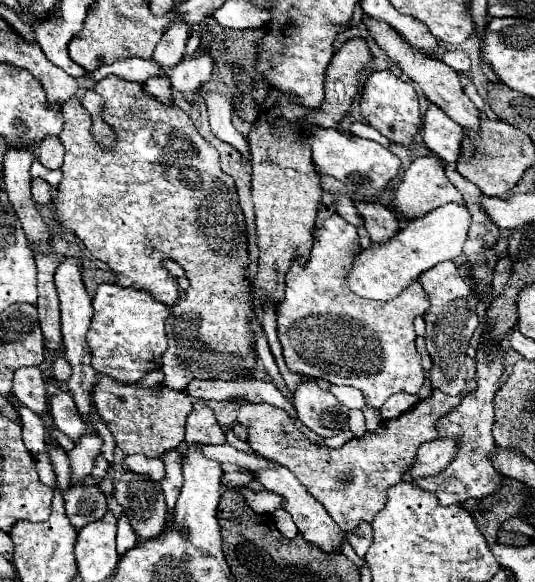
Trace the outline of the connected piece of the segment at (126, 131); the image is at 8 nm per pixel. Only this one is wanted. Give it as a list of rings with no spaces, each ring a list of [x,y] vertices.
[[[108,75],[106,79],[102,79],[102,91],[106,91],[106,101],[108,101],[108,113],[104,113],[104,121],[116,131],[116,143],[112,147],[100,147],[94,137],[92,137],[92,120],[87,110],[78,103],[78,99],[68,99],[62,107],[62,113],[64,113],[64,131],[60,133],[60,143],[64,145],[64,165],[62,165],[62,179],[60,179],[60,185],[58,185],[58,195],[56,199],[52,201],[52,209],[54,209],[54,221],[64,227],[68,233],[74,233],[78,239],[82,239],[82,243],[86,245],[86,249],[102,263],[106,263],[112,271],[116,271],[118,275],[118,285],[120,287],[134,287],[134,289],[144,289],[148,293],[154,295],[156,301],[166,301],[162,297],[166,297],[164,293],[166,291],[180,291],[178,285],[176,285],[176,279],[162,267],[162,263],[166,259],[172,259],[176,261],[184,271],[186,271],[186,277],[190,281],[190,287],[188,291],[184,291],[184,299],[178,299],[174,305],[172,305],[172,313],[170,313],[170,319],[166,321],[166,335],[168,335],[168,349],[166,353],[162,355],[162,371],[166,375],[164,379],[164,385],[172,391],[184,391],[188,387],[188,383],[192,379],[236,379],[238,375],[246,373],[250,367],[254,367],[254,359],[256,359],[256,353],[254,353],[254,335],[248,331],[248,321],[254,314],[254,306],[251,300],[251,286],[247,284],[247,278],[245,277],[246,267],[250,265],[250,259],[248,259],[248,249],[246,249],[246,227],[244,227],[244,215],[242,215],[242,209],[238,205],[238,199],[236,199],[236,187],[232,183],[232,179],[228,175],[222,173],[220,169],[220,161],[218,161],[218,151],[196,131],[196,127],[192,125],[190,117],[178,109],[178,107],[164,107],[164,103],[160,103],[158,99],[154,99],[152,95],[148,95],[144,91],[144,83],[136,83],[136,81],[126,81],[122,77],[116,77],[116,75]]]

